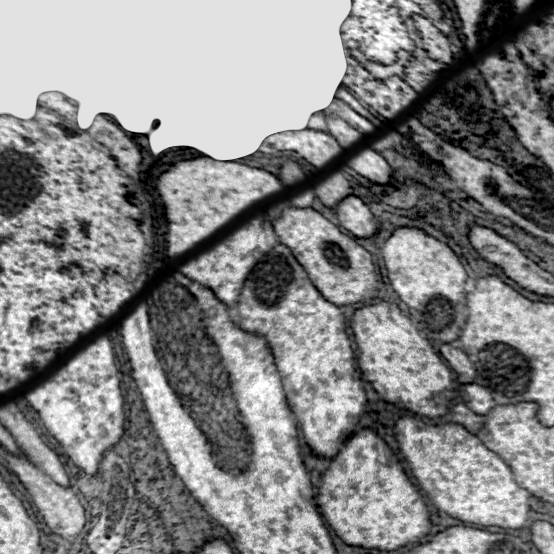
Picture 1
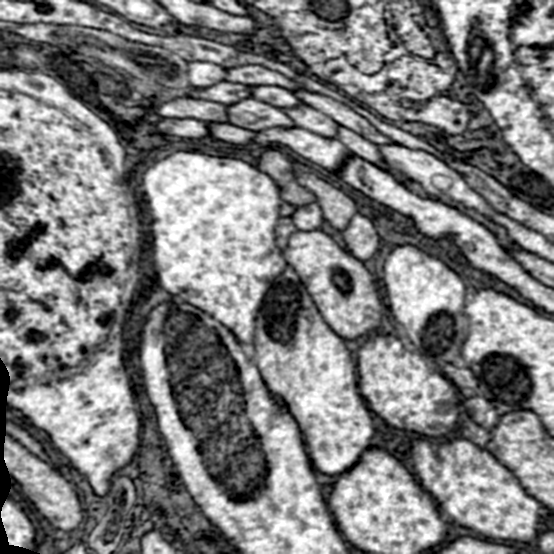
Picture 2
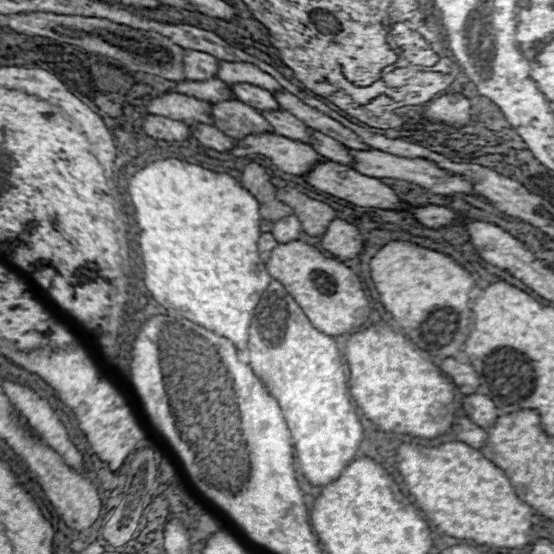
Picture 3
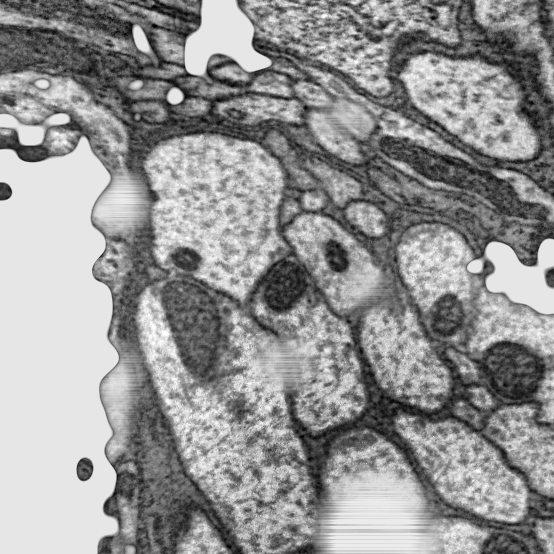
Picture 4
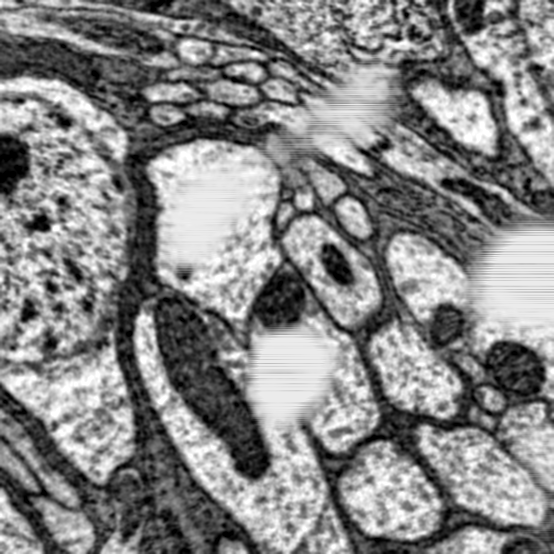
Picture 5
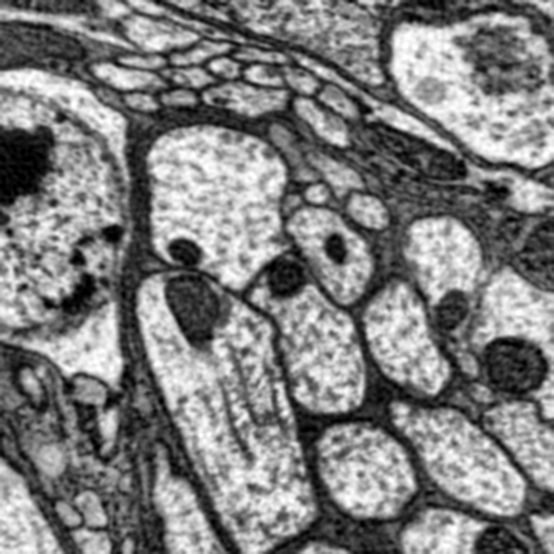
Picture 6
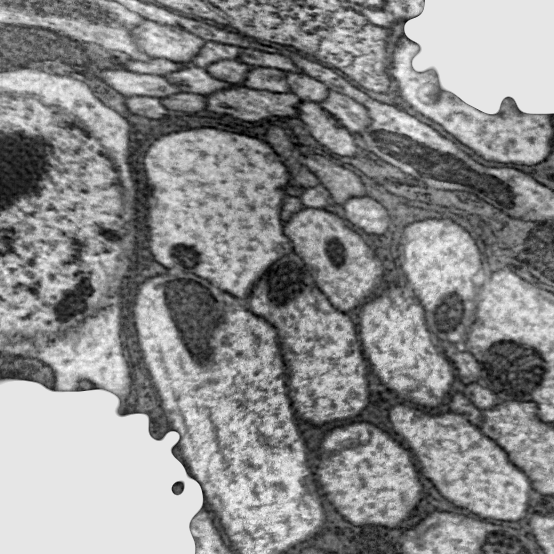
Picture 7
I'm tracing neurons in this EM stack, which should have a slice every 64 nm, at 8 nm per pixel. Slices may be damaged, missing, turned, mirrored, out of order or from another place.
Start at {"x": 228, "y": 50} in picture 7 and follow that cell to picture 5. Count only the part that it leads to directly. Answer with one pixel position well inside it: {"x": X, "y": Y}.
{"x": 225, "y": 55}

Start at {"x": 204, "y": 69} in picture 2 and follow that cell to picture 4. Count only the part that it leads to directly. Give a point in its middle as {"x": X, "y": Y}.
{"x": 171, "y": 47}

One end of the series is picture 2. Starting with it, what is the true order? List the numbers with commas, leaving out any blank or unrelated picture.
2, 3, 1, 5, 4, 7, 6

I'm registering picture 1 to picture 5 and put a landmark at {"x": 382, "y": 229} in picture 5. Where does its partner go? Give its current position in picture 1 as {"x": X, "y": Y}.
{"x": 386, "y": 223}

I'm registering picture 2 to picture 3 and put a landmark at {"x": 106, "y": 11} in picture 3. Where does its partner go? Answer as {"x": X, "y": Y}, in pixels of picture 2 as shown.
{"x": 108, "y": 17}

